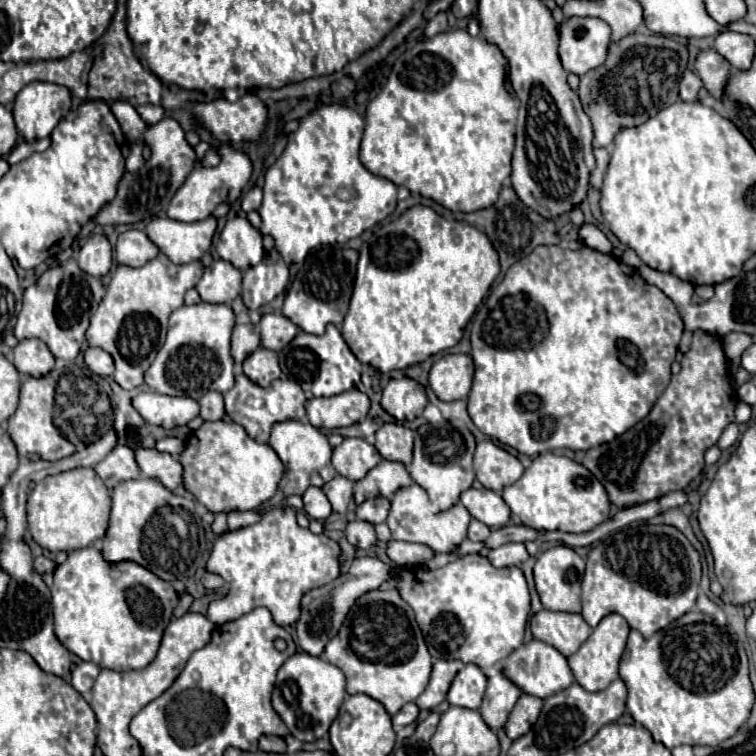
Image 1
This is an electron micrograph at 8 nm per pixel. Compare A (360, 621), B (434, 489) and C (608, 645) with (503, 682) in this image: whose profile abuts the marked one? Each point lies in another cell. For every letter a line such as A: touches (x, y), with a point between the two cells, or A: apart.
A: apart
B: apart
C: apart

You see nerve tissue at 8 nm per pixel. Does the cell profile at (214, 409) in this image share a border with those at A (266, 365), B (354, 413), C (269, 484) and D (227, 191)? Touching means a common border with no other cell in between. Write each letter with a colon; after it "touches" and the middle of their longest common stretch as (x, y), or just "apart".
A: apart
B: apart
C: touches (213, 421)
D: apart

